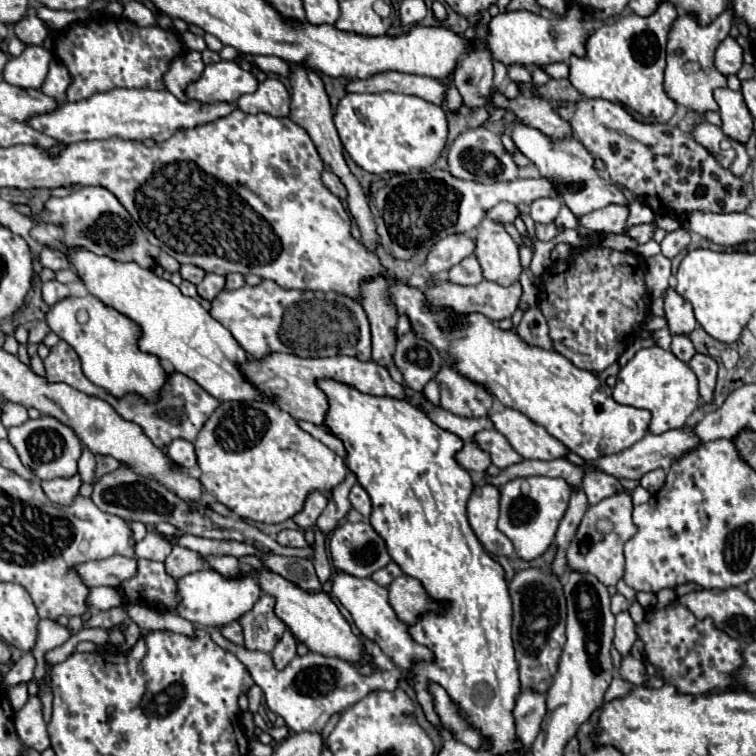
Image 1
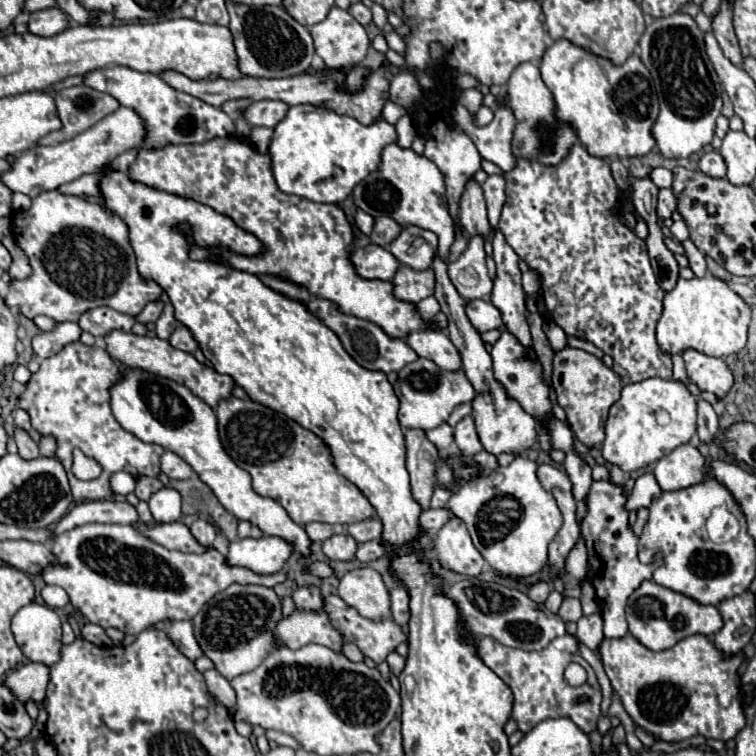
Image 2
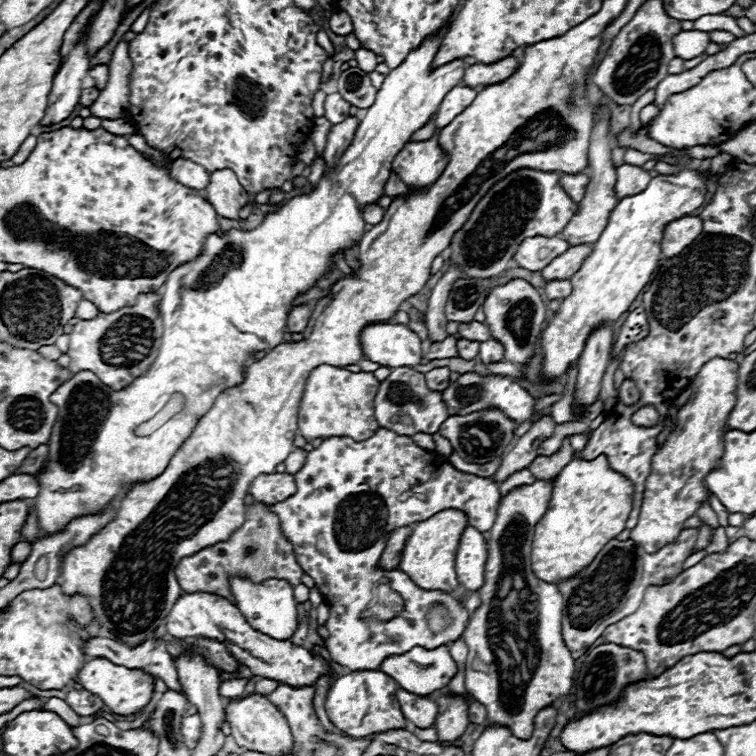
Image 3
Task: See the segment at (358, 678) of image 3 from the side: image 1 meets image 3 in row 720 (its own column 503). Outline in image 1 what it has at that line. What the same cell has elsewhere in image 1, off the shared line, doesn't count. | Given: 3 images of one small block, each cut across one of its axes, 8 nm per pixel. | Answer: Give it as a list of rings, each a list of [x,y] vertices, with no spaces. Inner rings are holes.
[[[392,284],[390,292],[398,312],[406,312],[412,320],[412,328],[432,342],[436,350],[446,354],[460,374],[484,384],[506,408],[526,414],[580,458],[594,460],[616,454],[646,436],[652,418],[648,410],[618,404],[606,382],[588,370],[576,368],[562,354],[532,348],[514,332],[504,332],[494,326],[482,314],[464,316],[464,322],[456,324],[454,320],[448,320],[444,310],[432,312],[424,292],[412,286]]]

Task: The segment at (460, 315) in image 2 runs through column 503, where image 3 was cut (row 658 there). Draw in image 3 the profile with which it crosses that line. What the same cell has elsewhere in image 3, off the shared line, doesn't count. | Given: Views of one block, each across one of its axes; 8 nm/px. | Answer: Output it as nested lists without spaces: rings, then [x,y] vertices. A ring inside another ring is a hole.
[[[438,646],[434,650],[412,648],[406,654],[386,658],[378,670],[392,676],[404,690],[430,696],[456,676],[456,662],[448,646]]]

